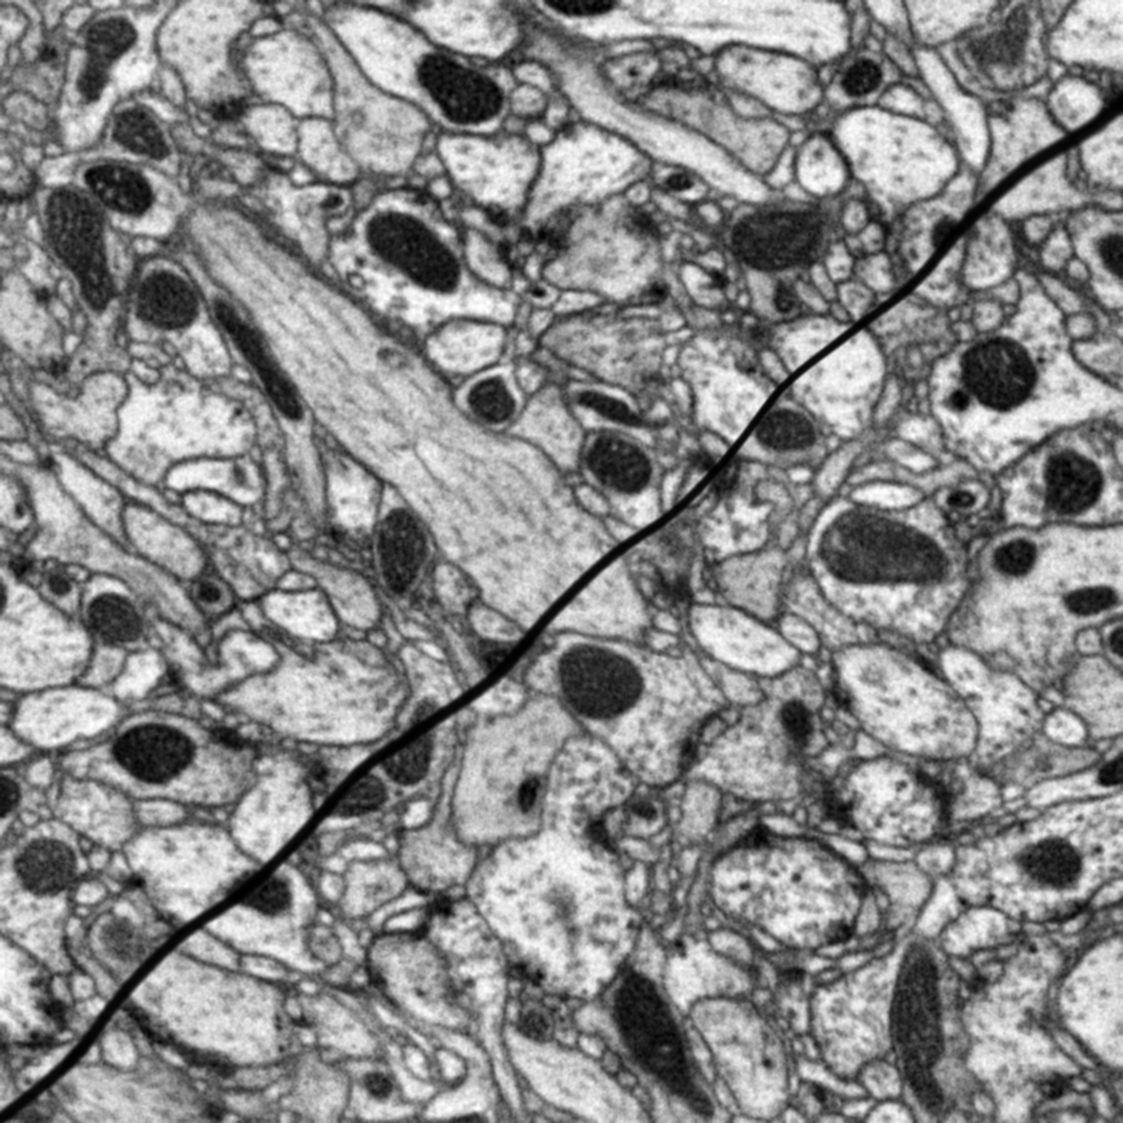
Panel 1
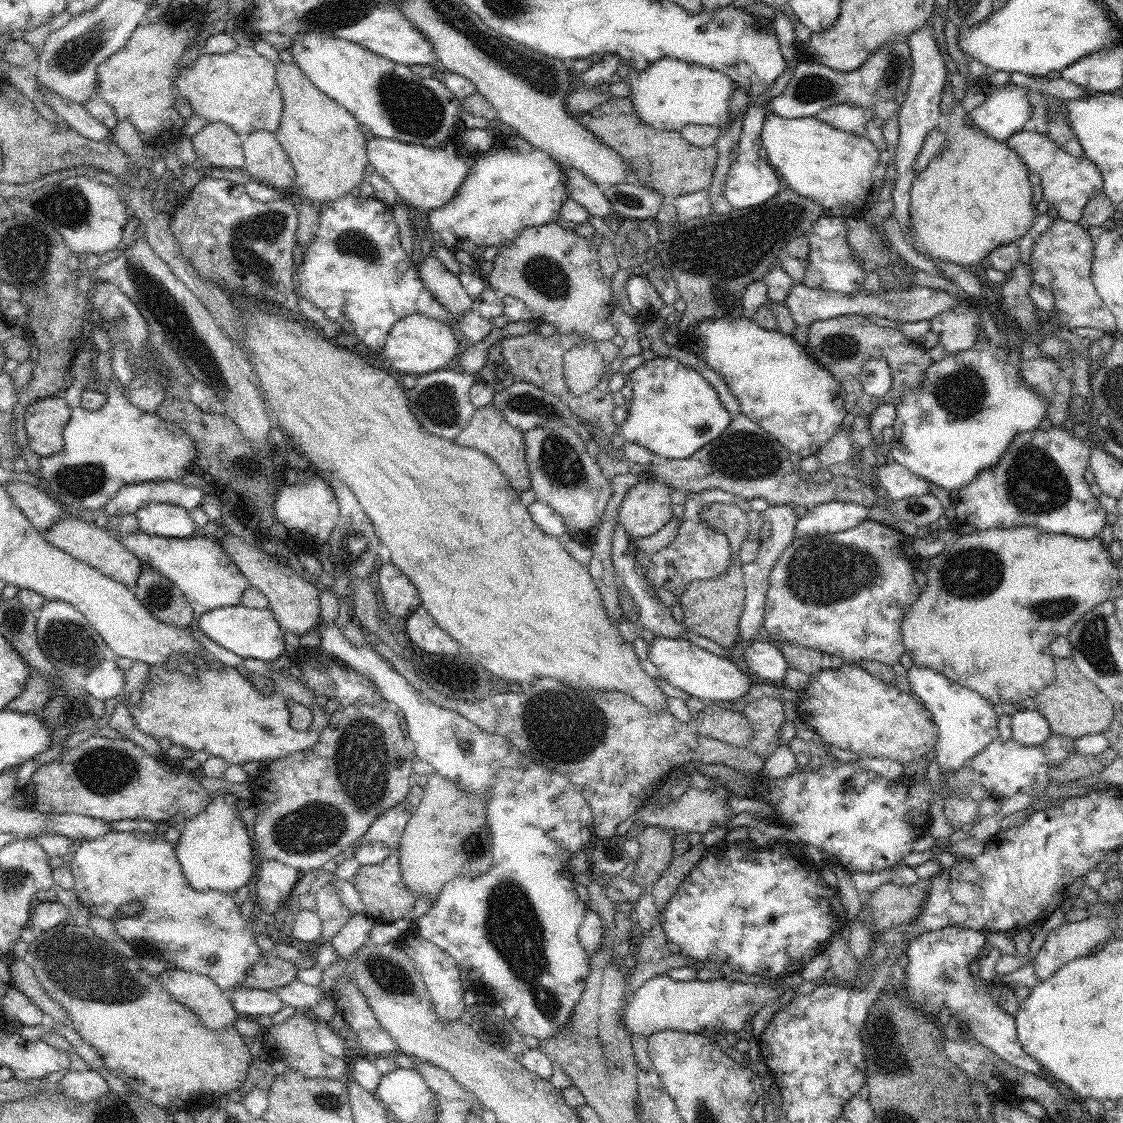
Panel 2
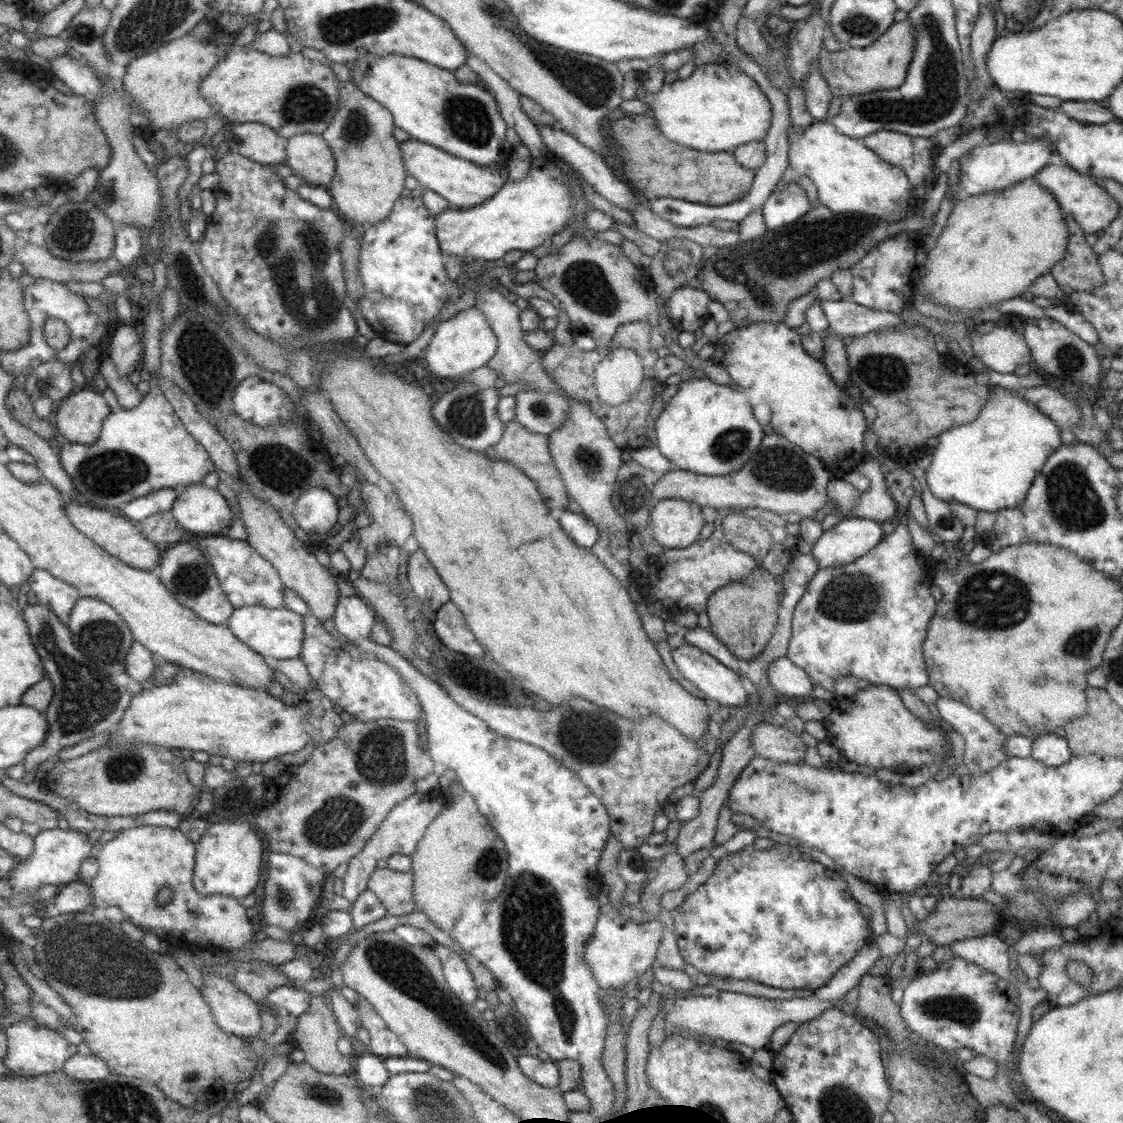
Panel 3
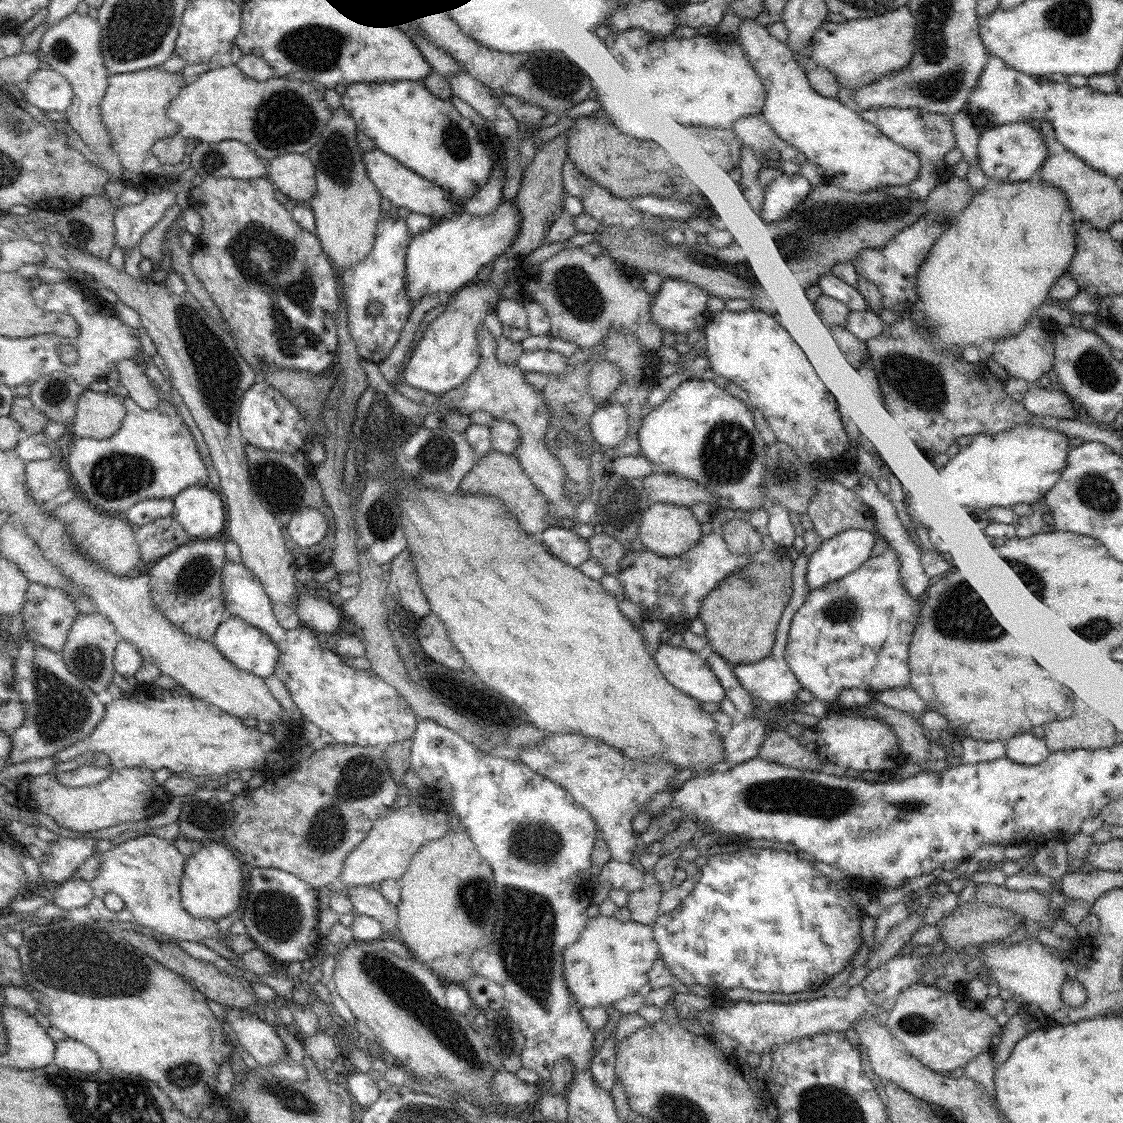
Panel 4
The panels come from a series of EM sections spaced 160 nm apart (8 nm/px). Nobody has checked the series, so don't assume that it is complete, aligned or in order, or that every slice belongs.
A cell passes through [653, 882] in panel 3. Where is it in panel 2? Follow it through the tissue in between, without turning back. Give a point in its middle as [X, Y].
[656, 847]

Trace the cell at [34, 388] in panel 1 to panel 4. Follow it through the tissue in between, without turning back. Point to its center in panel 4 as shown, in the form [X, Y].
[100, 414]

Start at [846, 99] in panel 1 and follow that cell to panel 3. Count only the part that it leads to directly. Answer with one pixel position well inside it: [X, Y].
[934, 96]

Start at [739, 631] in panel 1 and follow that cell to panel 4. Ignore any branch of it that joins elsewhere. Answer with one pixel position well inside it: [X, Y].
[683, 668]

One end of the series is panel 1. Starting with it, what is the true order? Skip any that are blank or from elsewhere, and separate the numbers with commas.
1, 2, 3, 4

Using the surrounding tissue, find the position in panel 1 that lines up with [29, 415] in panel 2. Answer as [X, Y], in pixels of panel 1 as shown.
[85, 390]

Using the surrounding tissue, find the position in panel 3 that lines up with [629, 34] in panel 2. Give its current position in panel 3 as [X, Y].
[679, 47]

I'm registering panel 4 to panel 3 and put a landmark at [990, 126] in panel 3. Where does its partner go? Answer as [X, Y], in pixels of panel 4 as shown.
[1012, 104]

